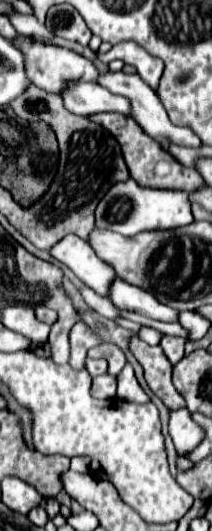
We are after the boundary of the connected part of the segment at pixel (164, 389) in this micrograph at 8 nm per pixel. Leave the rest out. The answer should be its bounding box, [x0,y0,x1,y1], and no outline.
[131,337,185,409]

